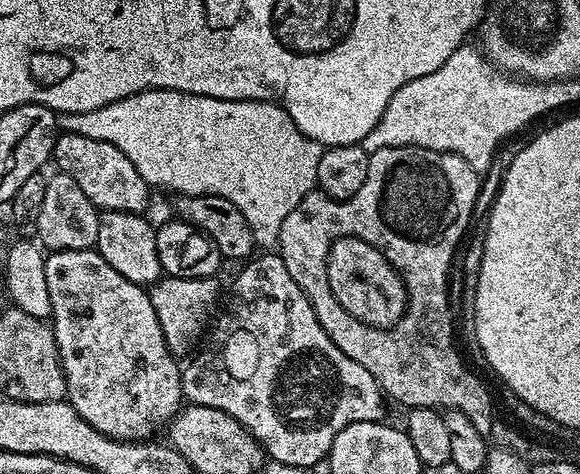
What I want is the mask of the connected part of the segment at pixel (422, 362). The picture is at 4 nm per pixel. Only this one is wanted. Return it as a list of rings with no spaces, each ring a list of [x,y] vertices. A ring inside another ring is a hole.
[[[406,146],[406,147],[388,147],[382,148],[380,151],[370,155],[370,163],[368,164],[368,180],[364,180],[364,184],[360,187],[360,192],[356,192],[356,196],[352,196],[343,202],[336,202],[333,198],[321,192],[312,192],[308,196],[304,196],[304,200],[296,210],[288,212],[288,216],[284,219],[284,224],[280,224],[280,236],[278,237],[278,244],[276,247],[277,253],[282,255],[284,264],[288,267],[293,267],[294,254],[302,262],[314,262],[318,258],[318,254],[314,250],[318,250],[324,244],[329,244],[335,238],[359,238],[368,244],[372,244],[383,254],[388,260],[388,264],[392,264],[392,268],[402,278],[402,282],[406,286],[406,311],[402,313],[402,319],[397,324],[390,327],[388,330],[381,330],[376,326],[369,326],[360,320],[352,317],[341,304],[334,299],[328,284],[328,276],[326,275],[325,265],[318,264],[315,270],[294,270],[294,278],[300,284],[300,288],[310,298],[310,303],[314,306],[316,312],[316,320],[320,320],[320,324],[324,328],[324,332],[328,332],[328,336],[332,340],[332,344],[336,344],[336,348],[340,348],[340,352],[344,352],[344,356],[352,356],[352,360],[356,360],[356,364],[364,364],[364,368],[368,368],[368,372],[372,372],[372,376],[378,385],[382,387],[383,395],[387,399],[398,398],[402,394],[402,386],[430,386],[429,401],[435,407],[441,408],[443,411],[459,410],[464,412],[464,416],[468,416],[468,420],[472,420],[472,425],[476,427],[476,432],[484,435],[489,435],[492,424],[496,419],[494,413],[494,402],[490,399],[490,394],[486,391],[486,386],[469,370],[468,367],[462,363],[462,358],[458,355],[458,350],[450,341],[454,338],[454,330],[456,334],[456,314],[452,309],[452,278],[450,282],[450,265],[455,265],[456,255],[459,253],[458,241],[461,238],[467,237],[468,231],[471,229],[470,217],[476,214],[474,205],[476,204],[476,196],[478,195],[478,184],[480,181],[480,174],[473,170],[472,165],[468,164],[467,160],[461,158],[460,155],[453,154],[448,151],[432,151],[425,150],[422,147]]]

